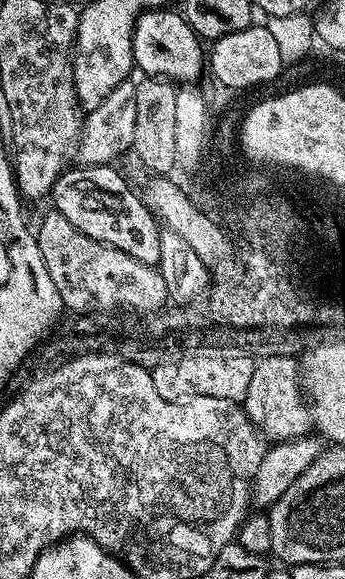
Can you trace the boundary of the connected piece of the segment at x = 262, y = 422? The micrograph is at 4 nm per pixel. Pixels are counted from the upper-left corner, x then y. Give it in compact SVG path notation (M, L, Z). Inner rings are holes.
M264 357L255 363L247 396L241 402L246 416L267 441L295 440L312 428L312 408L300 383L300 364L291 357Z

